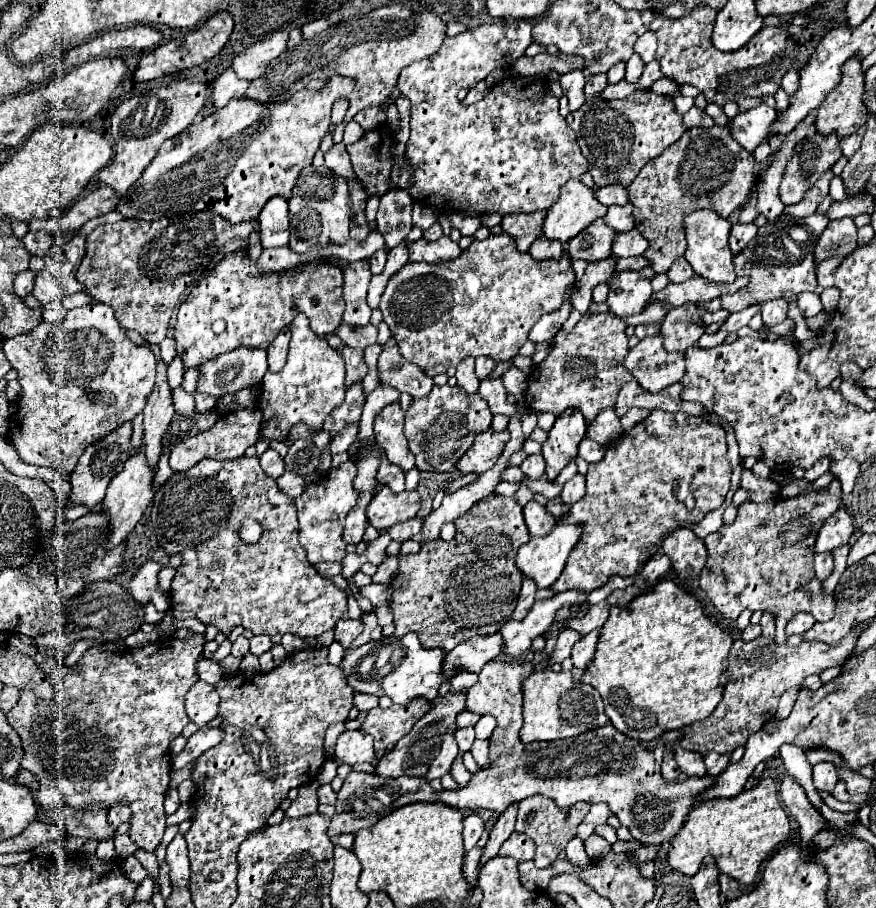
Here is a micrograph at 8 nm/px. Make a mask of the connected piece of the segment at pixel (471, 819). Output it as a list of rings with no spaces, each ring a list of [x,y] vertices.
[[[470,813],[464,817],[464,849],[470,851],[472,847],[476,847],[476,841],[480,839],[480,835],[484,833],[484,821],[480,815],[476,813]]]

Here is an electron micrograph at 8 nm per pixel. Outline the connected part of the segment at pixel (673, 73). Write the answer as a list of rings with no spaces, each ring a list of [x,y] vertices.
[[[694,7],[684,19],[668,19],[656,15],[650,29],[658,35],[656,61],[664,77],[676,83],[694,85],[708,103],[724,105],[726,101],[738,101],[742,97],[764,97],[774,95],[780,87],[780,79],[794,65],[802,45],[788,31],[786,25],[764,25],[740,51],[722,53],[716,51],[711,36],[717,11],[711,7]]]

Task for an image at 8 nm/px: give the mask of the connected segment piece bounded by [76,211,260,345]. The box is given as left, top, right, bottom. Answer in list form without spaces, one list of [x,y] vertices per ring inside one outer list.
[[[210,211],[172,215],[162,217],[158,221],[122,219],[114,225],[100,225],[86,237],[86,255],[76,271],[76,279],[86,287],[86,293],[92,299],[108,303],[114,309],[116,319],[124,329],[134,329],[150,345],[160,345],[168,333],[174,307],[180,303],[184,293],[194,285],[194,275],[196,271],[200,271],[202,255],[216,253],[218,247],[224,247],[234,237],[248,239],[250,233],[258,229],[258,221],[244,221],[232,225],[224,217],[212,215]]]

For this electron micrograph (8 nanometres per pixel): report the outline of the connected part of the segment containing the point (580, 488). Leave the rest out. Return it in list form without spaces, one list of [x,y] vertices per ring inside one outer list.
[[[576,473],[570,481],[564,483],[562,493],[560,493],[560,499],[562,499],[564,503],[572,505],[572,503],[576,503],[578,499],[582,499],[584,493],[586,493],[586,477],[580,475],[580,473]]]

